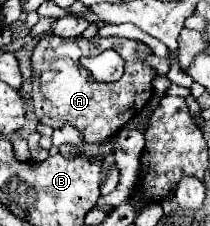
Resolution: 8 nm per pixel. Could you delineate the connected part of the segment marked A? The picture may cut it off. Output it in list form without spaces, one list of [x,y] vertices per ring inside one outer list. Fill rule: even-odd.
[[[54,34],[44,36],[32,54],[32,100],[34,114],[42,124],[50,124],[52,128],[62,128],[64,124],[76,126],[88,144],[102,142],[116,134],[126,122],[130,122],[152,98],[152,78],[156,70],[144,62],[144,56],[152,56],[152,50],[138,40],[128,38],[60,38]],[[106,48],[124,54],[126,70],[122,80],[114,84],[96,82],[86,68],[80,66],[80,56],[96,56]]]

